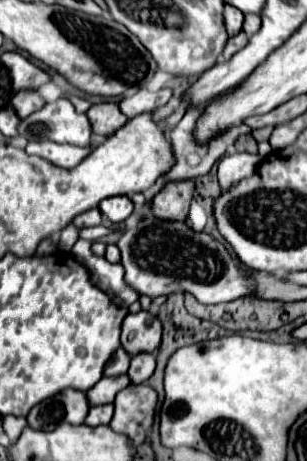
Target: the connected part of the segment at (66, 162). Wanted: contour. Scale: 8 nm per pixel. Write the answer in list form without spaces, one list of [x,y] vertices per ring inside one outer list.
[[[29,142],[25,148],[27,154],[39,156],[59,168],[73,168],[77,166],[89,152],[91,148],[79,148],[79,146],[69,146],[69,144],[57,144],[57,142]]]

